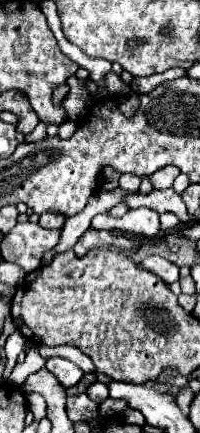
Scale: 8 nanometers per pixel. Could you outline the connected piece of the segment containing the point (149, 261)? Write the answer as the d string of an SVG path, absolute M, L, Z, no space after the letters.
M159 255L145 257L141 261L141 267L147 269L147 271L151 271L151 273L155 273L157 277L161 277L167 285L171 285L173 281L179 279L179 267L175 263L171 263L171 261L167 261L167 259L159 257Z

